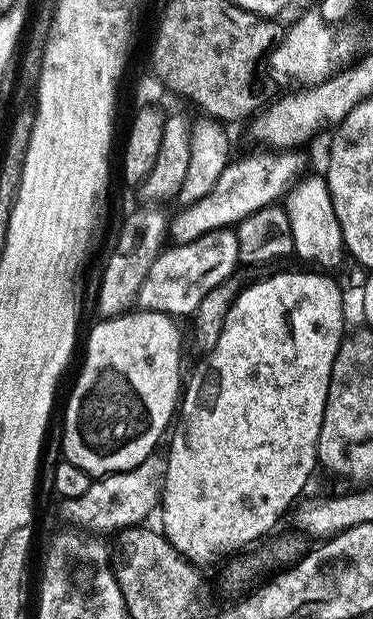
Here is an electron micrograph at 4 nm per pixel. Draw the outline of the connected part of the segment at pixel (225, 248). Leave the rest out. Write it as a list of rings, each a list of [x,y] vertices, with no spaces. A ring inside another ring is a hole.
[[[229,227],[212,230],[188,245],[173,245],[170,248],[161,251],[150,266],[138,294],[138,302],[143,309],[168,314],[173,318],[193,315],[206,294],[229,281],[240,264],[237,234],[235,229]]]

